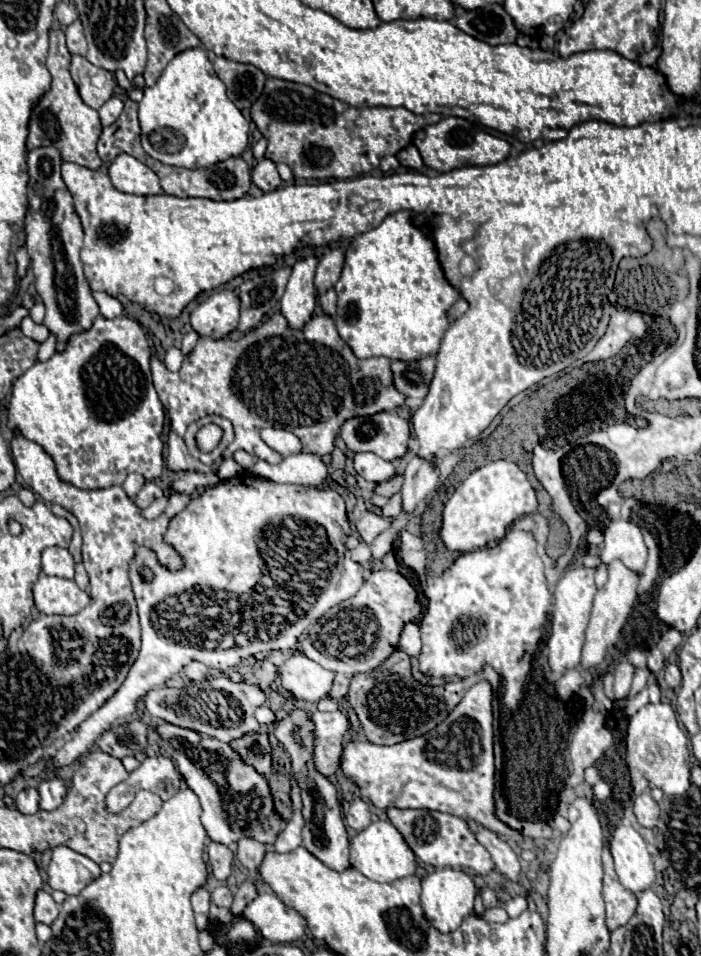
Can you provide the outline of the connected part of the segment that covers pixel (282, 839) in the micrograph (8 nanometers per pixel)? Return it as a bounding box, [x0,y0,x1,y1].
[274,782,304,852]

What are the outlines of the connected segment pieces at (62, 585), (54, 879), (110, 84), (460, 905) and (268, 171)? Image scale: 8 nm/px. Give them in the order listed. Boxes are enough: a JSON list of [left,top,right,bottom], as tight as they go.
[[34,574,90,616],[46,846,102,896],[70,56,116,110],[420,868,476,932],[252,158,282,192]]

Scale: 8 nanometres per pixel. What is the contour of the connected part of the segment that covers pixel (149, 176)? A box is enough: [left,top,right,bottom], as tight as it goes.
[108,154,160,194]

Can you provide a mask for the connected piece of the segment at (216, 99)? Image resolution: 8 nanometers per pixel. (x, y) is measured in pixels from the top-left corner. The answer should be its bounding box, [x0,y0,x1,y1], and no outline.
[138,46,249,168]

